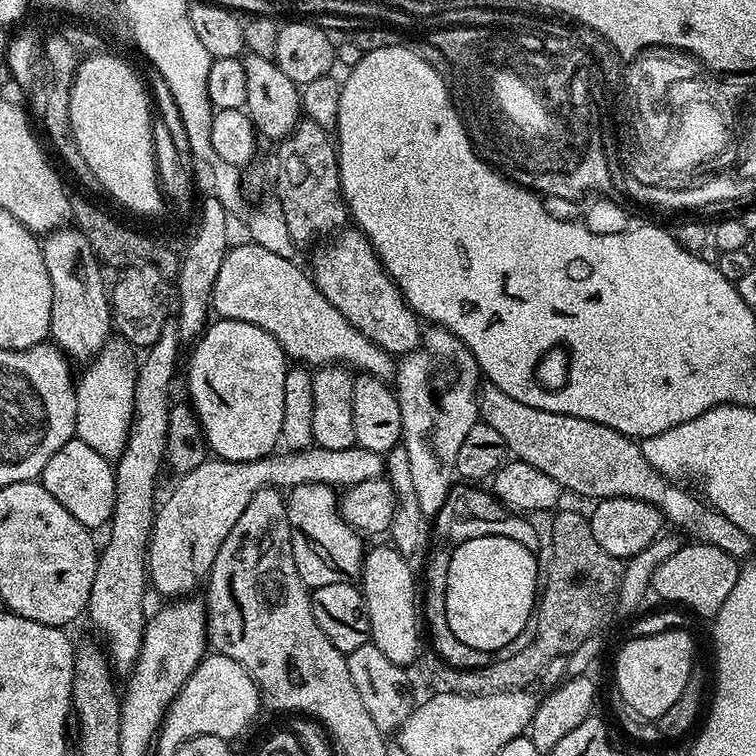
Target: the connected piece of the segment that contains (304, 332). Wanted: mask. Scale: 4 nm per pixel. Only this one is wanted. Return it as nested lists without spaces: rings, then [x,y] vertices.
[[[251,242],[240,244],[237,248],[236,245],[229,247],[222,267],[218,269],[218,279],[214,281],[211,311],[225,320],[250,322],[266,330],[276,339],[285,357],[292,359],[293,356],[296,359],[293,361],[301,365],[339,364],[365,376],[377,376],[382,381],[391,381],[396,375],[397,365],[392,353],[370,342],[370,338],[366,338],[362,330],[354,330],[354,326],[350,326],[350,322],[346,322],[346,318],[342,318],[342,314],[338,314],[338,310],[330,306],[330,302],[320,293],[311,275],[305,269],[303,272],[296,262],[295,259],[282,254],[273,254],[271,250],[262,250],[262,246]]]

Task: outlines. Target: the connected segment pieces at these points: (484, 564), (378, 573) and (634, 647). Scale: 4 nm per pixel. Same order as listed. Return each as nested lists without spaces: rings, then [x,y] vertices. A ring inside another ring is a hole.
[[[483,536],[451,549],[446,619],[460,642],[495,654],[529,627],[538,603],[538,572],[528,548],[523,540]]]
[[[386,546],[386,548],[374,548],[372,547],[367,551],[366,557],[362,562],[362,591],[364,594],[364,601],[366,602],[366,606],[368,607],[368,613],[370,614],[370,630],[372,631],[372,639],[371,643],[376,644],[378,646],[378,650],[382,650],[382,654],[386,654],[386,658],[390,658],[390,662],[394,662],[395,664],[401,666],[409,666],[408,664],[412,664],[416,660],[416,655],[420,652],[420,634],[422,638],[422,624],[418,619],[418,580],[412,577],[412,568],[410,565],[409,557],[404,556],[394,548],[393,546]]]
[[[683,627],[671,628],[669,632],[654,632],[647,636],[632,636],[620,648],[620,653],[616,656],[616,688],[620,691],[620,696],[629,704],[631,711],[635,715],[642,717],[643,720],[659,721],[662,714],[666,714],[666,710],[670,710],[670,706],[674,706],[674,702],[678,702],[678,698],[682,695],[682,690],[686,690],[686,682],[690,682],[690,678],[694,675],[692,668],[692,636],[688,632],[684,632]]]

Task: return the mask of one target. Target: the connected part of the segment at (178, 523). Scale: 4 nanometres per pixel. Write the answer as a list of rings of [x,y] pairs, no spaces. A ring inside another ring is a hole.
[[[313,446],[301,452],[284,450],[281,453],[281,456],[269,454],[263,460],[246,462],[209,458],[175,481],[176,489],[165,500],[163,497],[154,512],[146,561],[151,587],[153,584],[162,595],[168,596],[164,598],[184,598],[195,593],[192,591],[199,584],[201,587],[207,577],[226,534],[234,530],[234,522],[242,518],[242,510],[246,510],[259,488],[275,486],[291,490],[303,484],[347,486],[385,475],[385,457],[365,448],[326,450]]]

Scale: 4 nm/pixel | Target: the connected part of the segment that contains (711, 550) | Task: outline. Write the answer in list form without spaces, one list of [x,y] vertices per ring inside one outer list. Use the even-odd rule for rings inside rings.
[[[688,542],[670,554],[662,566],[658,566],[652,579],[651,591],[669,600],[672,603],[669,605],[683,606],[689,613],[692,611],[700,616],[714,618],[718,610],[722,610],[726,598],[730,598],[730,590],[734,590],[738,582],[740,569],[741,565],[733,556],[726,554],[726,550],[718,550],[718,546]]]

